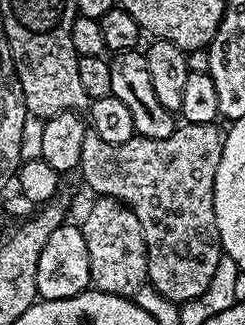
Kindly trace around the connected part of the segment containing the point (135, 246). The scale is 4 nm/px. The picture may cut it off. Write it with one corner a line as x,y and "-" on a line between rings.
99,196
94,201
81,221
85,248
89,248
91,286
106,294
134,299
135,293
148,285
147,237
141,228
141,220
137,220
135,212
116,198

